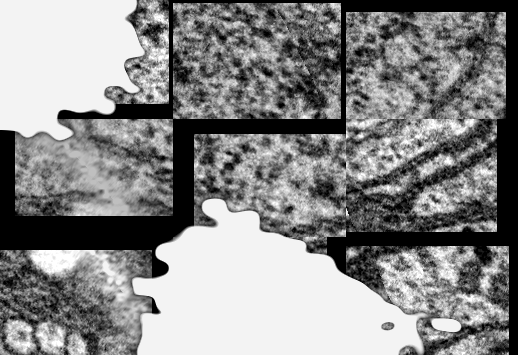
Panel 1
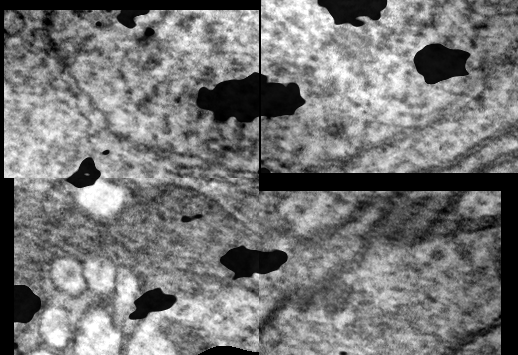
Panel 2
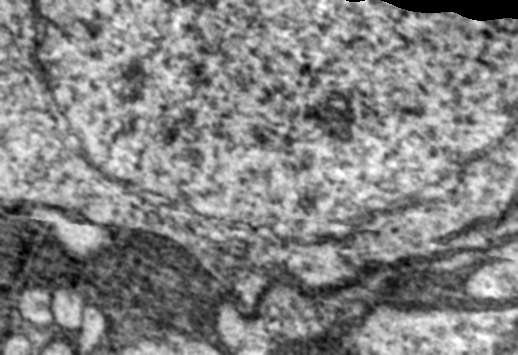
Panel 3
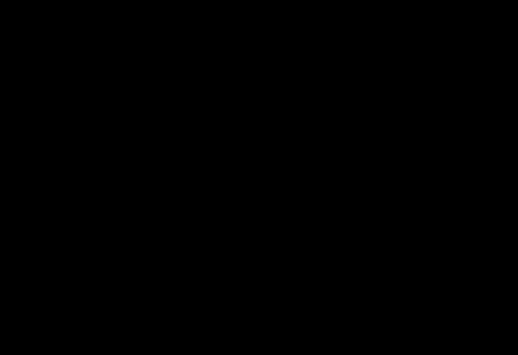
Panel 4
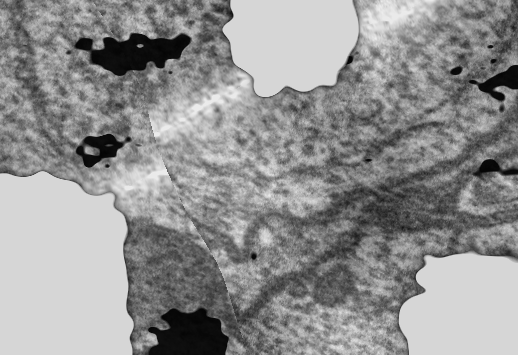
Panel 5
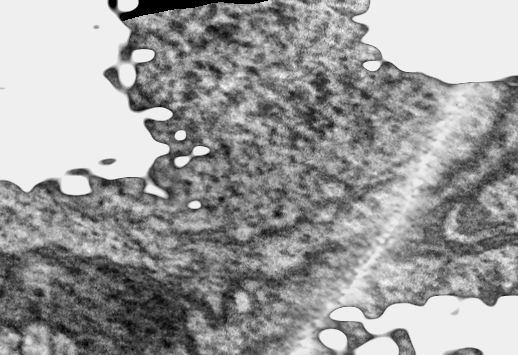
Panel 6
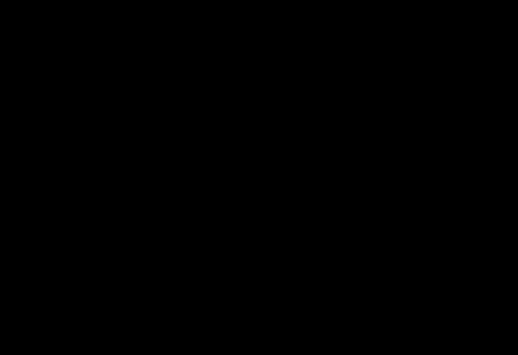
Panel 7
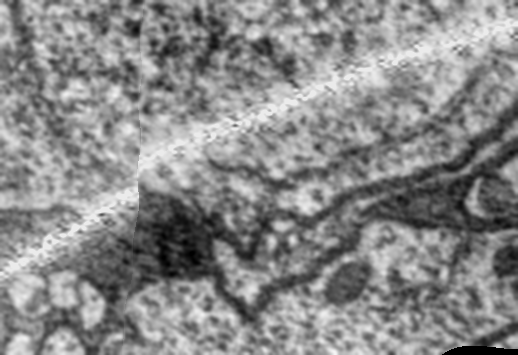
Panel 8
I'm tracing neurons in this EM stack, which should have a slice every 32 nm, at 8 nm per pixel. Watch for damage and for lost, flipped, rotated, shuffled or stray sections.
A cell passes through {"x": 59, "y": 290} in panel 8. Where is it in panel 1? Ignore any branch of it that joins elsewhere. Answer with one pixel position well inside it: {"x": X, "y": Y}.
{"x": 51, "y": 337}

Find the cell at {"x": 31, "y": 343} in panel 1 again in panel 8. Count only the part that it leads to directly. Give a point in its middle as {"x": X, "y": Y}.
{"x": 27, "y": 294}

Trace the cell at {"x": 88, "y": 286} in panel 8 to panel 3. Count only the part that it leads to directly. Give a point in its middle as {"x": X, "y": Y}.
{"x": 94, "y": 323}

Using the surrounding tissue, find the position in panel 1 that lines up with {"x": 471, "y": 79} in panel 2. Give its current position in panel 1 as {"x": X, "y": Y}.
{"x": 419, "y": 111}

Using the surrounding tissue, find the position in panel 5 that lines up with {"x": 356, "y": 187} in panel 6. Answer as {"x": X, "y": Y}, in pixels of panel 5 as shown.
{"x": 387, "y": 131}

